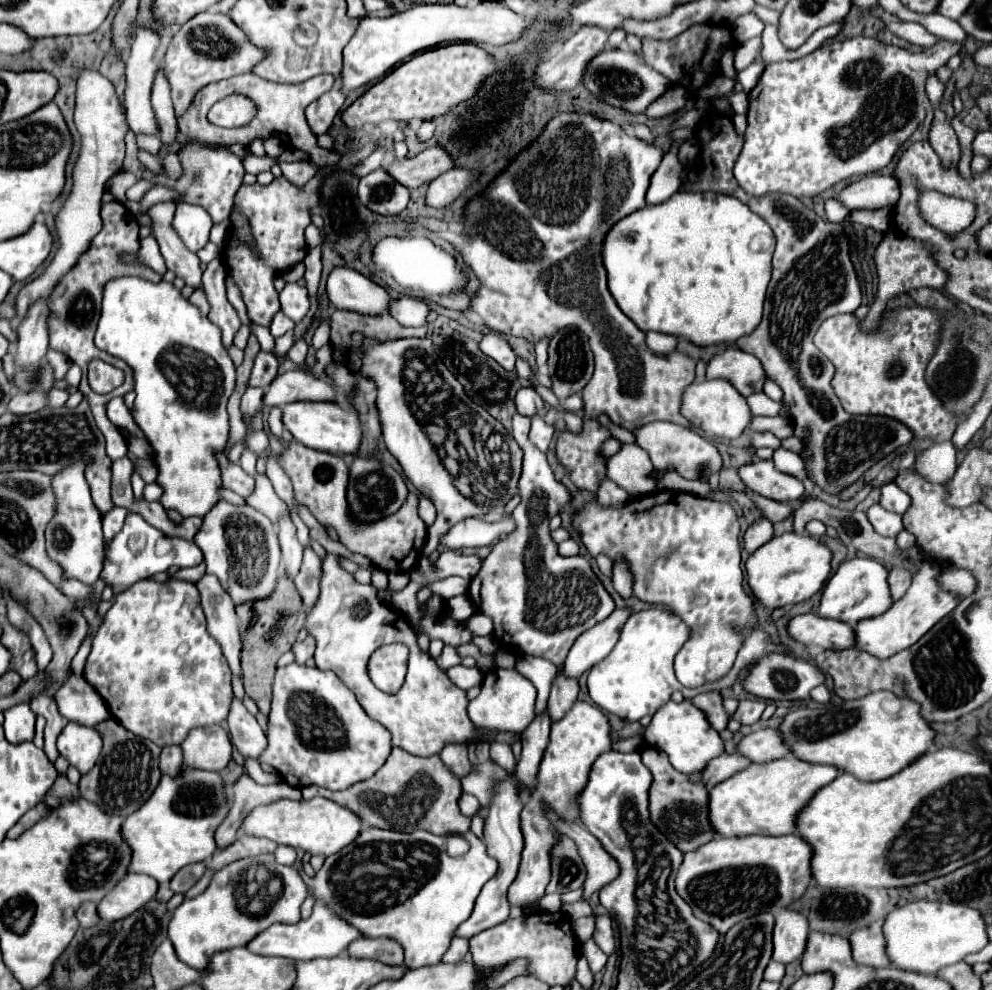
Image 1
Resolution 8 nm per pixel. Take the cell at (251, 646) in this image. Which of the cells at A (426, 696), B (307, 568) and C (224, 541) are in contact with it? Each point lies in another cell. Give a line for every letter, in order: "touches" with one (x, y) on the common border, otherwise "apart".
A: touches (305, 618)
B: touches (299, 594)
C: touches (263, 596)

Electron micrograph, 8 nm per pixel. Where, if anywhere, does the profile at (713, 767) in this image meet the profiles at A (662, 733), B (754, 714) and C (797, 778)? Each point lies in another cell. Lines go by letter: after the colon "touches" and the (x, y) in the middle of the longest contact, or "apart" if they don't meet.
A: touches (711, 759)
B: apart
C: touches (730, 777)

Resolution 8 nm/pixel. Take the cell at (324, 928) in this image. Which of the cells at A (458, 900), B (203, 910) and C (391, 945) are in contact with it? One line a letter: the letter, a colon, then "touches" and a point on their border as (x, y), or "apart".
A: touches (341, 916)
B: touches (271, 925)
C: touches (352, 942)

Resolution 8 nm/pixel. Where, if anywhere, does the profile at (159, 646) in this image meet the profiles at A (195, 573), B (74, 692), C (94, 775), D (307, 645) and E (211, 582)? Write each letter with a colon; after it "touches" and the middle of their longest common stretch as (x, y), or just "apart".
A: touches (183, 579)
B: touches (98, 693)
C: touches (134, 733)
D: apart
E: touches (209, 632)

